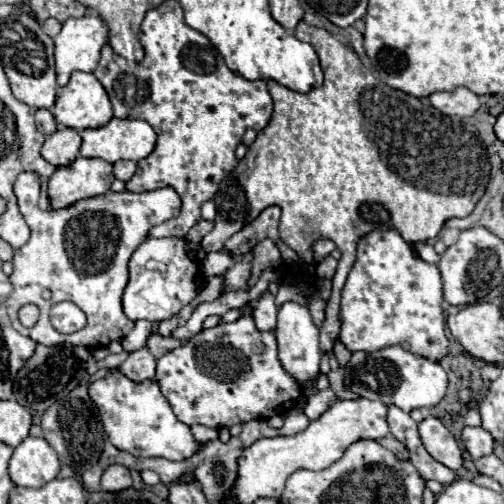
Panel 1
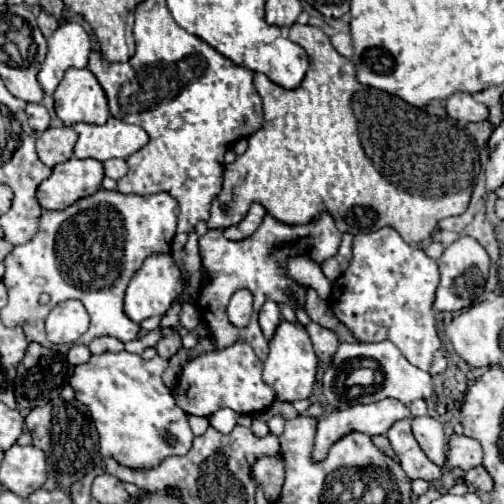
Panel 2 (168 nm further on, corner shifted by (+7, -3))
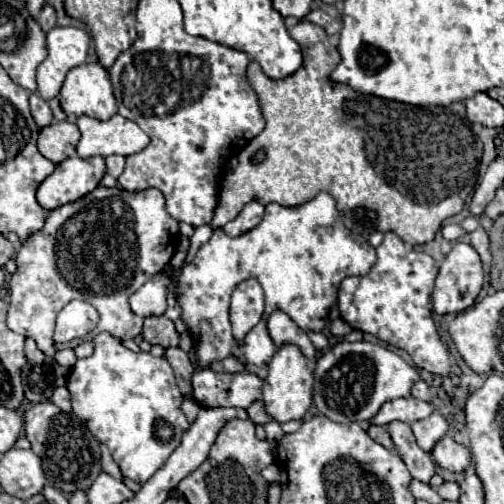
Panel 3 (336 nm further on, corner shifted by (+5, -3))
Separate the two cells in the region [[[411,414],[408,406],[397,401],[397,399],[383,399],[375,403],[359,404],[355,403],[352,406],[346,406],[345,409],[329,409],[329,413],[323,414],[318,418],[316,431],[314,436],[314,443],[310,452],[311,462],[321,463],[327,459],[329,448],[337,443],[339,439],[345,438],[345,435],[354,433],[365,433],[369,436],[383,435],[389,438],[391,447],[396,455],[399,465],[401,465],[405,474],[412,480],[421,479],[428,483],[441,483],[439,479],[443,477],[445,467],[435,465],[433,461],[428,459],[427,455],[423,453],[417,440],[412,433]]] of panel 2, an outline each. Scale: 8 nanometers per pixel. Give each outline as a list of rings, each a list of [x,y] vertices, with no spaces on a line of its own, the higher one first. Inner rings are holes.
[[[383,399],[375,403],[359,404],[355,403],[352,406],[346,406],[345,409],[329,409],[329,413],[323,414],[318,418],[314,443],[310,452],[311,462],[321,463],[327,459],[329,448],[337,443],[339,439],[345,438],[345,435],[354,433],[365,433],[369,436],[383,435],[386,436],[387,431],[393,426],[393,423],[400,419],[412,418],[408,406],[397,401],[397,399]]]
[[[411,418],[393,423],[386,433],[399,465],[412,480],[421,479],[428,483],[441,483],[445,467],[435,465],[423,453],[412,433]]]

